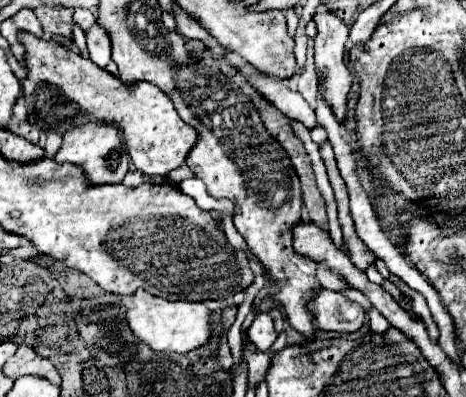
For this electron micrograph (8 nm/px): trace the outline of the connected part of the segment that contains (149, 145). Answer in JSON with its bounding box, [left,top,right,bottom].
[20,32,198,176]

